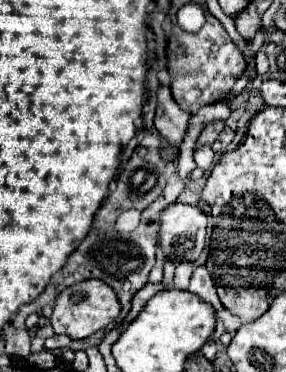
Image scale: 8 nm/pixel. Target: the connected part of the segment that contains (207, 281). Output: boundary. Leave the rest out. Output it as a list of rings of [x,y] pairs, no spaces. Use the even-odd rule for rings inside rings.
[[[198,265],[198,267],[194,269],[188,291],[196,293],[200,299],[204,299],[206,303],[214,305],[214,309],[216,309],[216,311],[220,311],[220,309],[222,309],[222,303],[220,303],[218,293],[216,293],[216,285],[214,285],[212,275],[210,275],[210,271],[206,269],[206,265]]]

